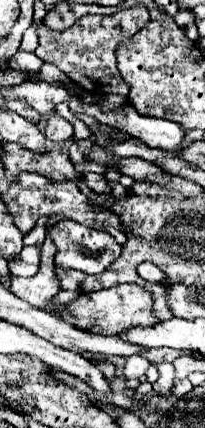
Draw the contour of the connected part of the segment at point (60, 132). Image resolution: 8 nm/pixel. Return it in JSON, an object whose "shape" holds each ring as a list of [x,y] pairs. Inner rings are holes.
{"shape":[[[55,113],[55,115],[47,121],[45,135],[47,135],[47,139],[51,139],[51,141],[55,141],[55,143],[63,143],[63,141],[67,141],[67,139],[73,137],[73,125],[71,125],[67,119],[63,119],[63,117],[59,117],[59,115]]]}

